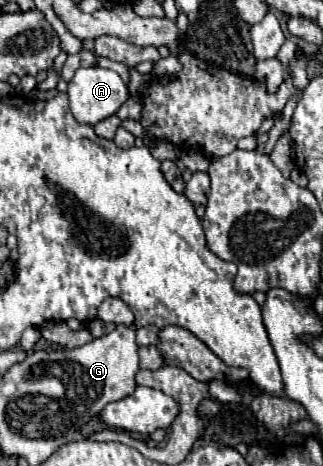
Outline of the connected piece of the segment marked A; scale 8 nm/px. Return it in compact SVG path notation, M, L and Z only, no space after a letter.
M80 67L72 81L68 83L68 97L70 97L70 111L78 123L96 125L98 121L114 115L124 101L128 99L128 85L122 81L122 77L112 69L102 67Z

